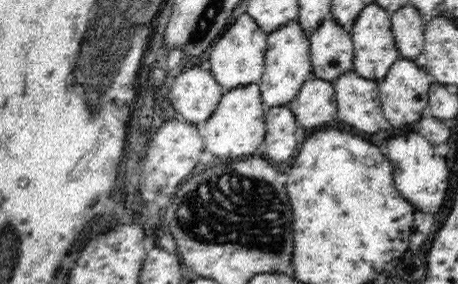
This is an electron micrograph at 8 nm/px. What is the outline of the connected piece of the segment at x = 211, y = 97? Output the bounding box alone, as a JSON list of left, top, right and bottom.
[169,64,225,124]

